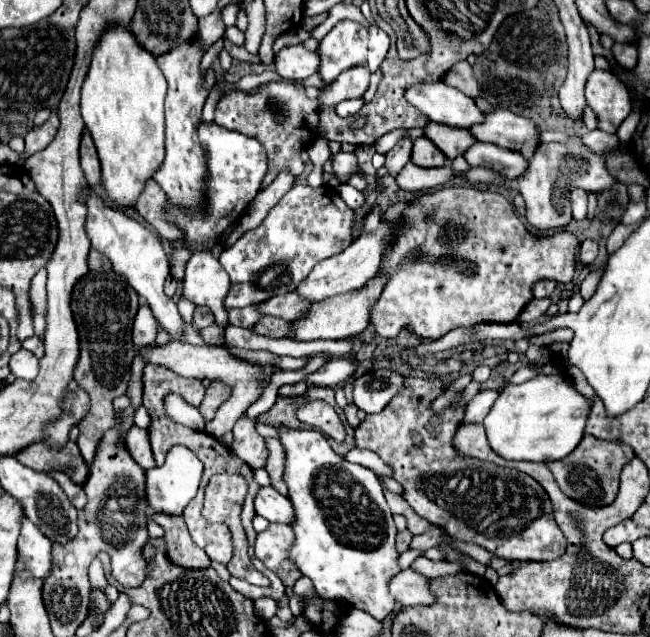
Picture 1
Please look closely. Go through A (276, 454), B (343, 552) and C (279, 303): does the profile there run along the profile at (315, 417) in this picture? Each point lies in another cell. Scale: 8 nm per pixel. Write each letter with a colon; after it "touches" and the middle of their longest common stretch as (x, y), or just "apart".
A: apart
B: touches (317, 429)
C: apart

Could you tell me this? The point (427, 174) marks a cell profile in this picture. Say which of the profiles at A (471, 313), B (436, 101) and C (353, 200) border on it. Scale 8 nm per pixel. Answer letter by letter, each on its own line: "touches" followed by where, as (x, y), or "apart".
A: touches (442, 187)
B: apart
C: apart

